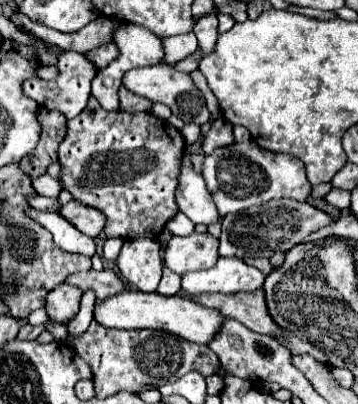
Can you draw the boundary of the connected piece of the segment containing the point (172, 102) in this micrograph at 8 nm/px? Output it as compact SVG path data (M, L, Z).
M158 63L158 65L150 65L150 67L136 67L132 71L126 71L122 77L122 85L128 91L132 91L134 95L140 95L140 97L146 97L150 101L160 101L160 103L168 105L174 115L184 119L184 123L202 125L202 123L208 123L208 119L210 119L204 97L196 89L196 85L192 83L190 75L176 71L174 67L170 67L166 63Z

